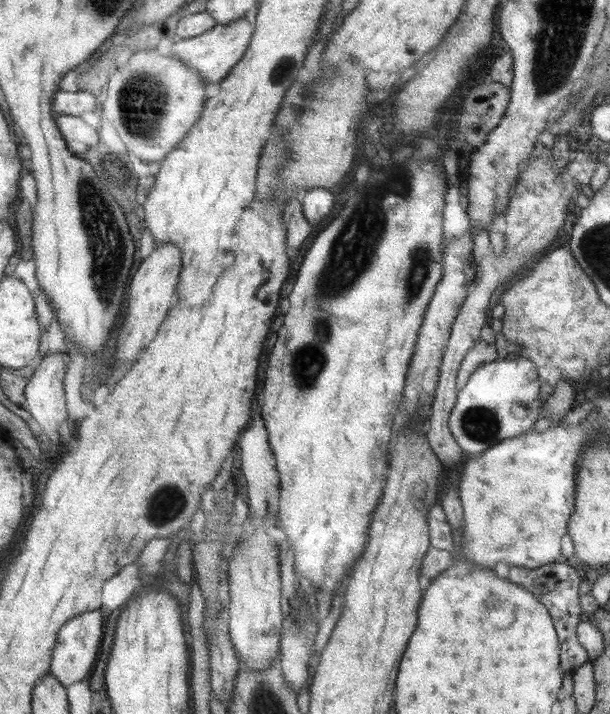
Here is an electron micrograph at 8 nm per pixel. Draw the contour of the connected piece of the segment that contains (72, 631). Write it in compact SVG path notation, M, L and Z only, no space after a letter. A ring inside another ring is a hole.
M95 610L95 612L85 612L83 616L77 616L75 620L71 620L61 630L61 636L57 638L55 658L53 658L53 674L67 688L71 688L73 684L83 682L89 676L93 664L97 662L99 650L101 650L101 640L103 640L105 624L107 624L107 612L105 610Z

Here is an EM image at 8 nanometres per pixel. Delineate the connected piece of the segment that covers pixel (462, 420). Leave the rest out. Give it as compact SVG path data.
M505 358L481 366L459 392L459 402L451 414L451 430L467 452L479 456L485 450L509 440L529 434L535 422L543 416L543 382L539 366L529 358Z

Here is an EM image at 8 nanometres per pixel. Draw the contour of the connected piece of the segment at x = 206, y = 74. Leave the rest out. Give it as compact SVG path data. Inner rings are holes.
M245 16L243 20L233 22L233 24L217 24L205 36L187 38L187 40L175 40L173 52L179 58L183 58L187 64L191 64L193 68L197 68L197 72L203 74L203 78L205 78L207 84L223 84L223 80L229 78L229 74L237 68L237 64L249 52L249 46L253 44L255 32L257 32L255 18L253 16Z

